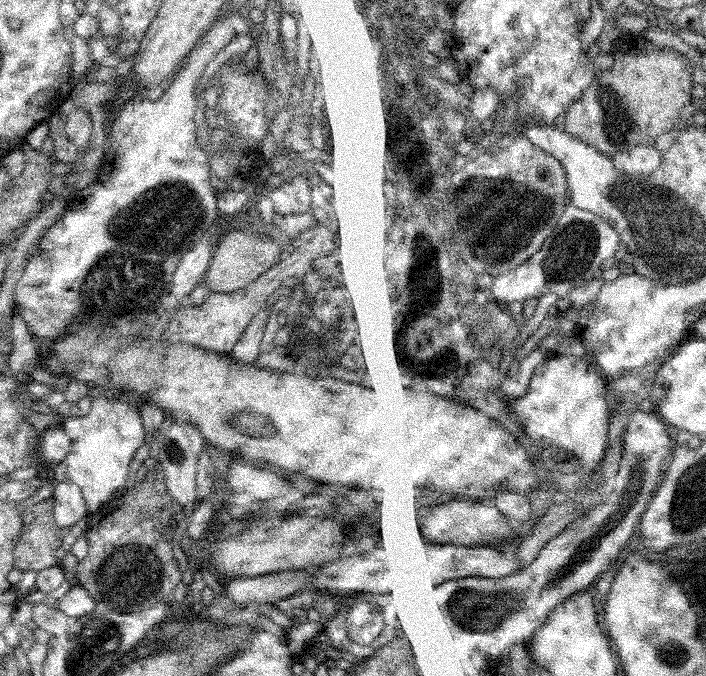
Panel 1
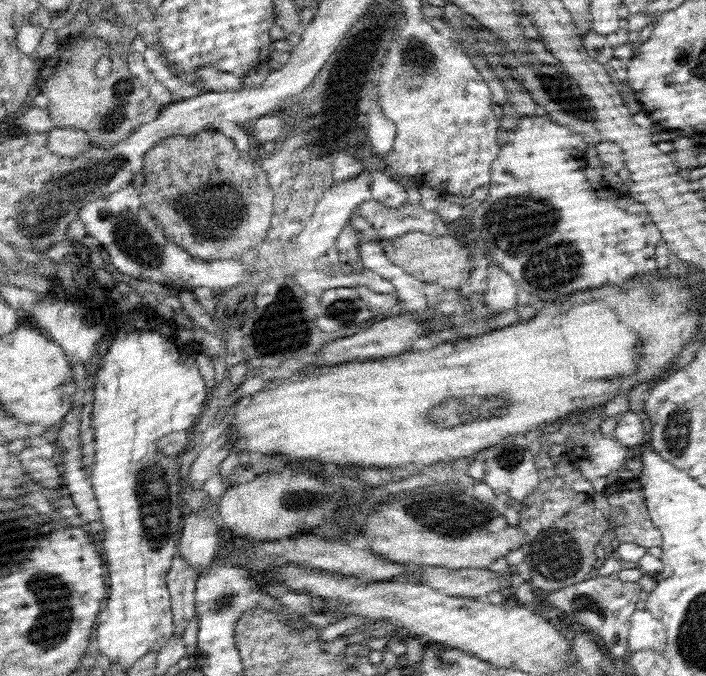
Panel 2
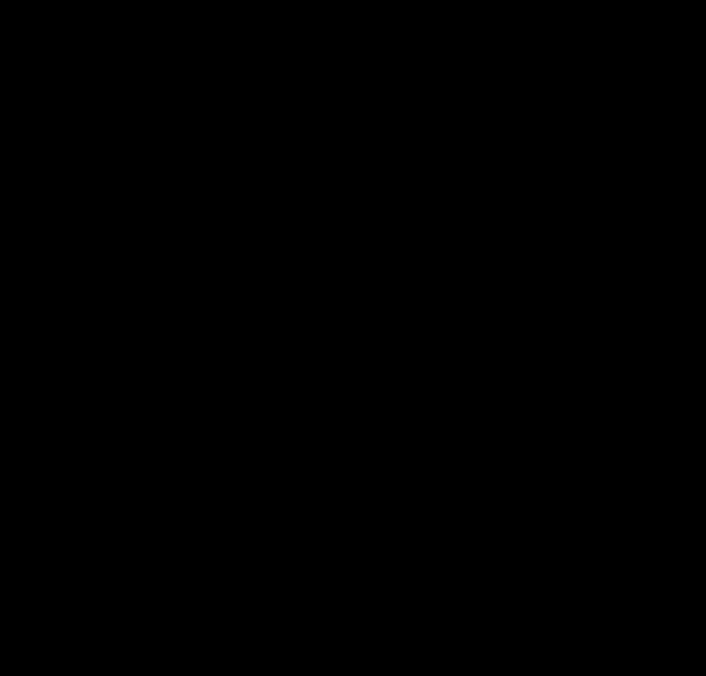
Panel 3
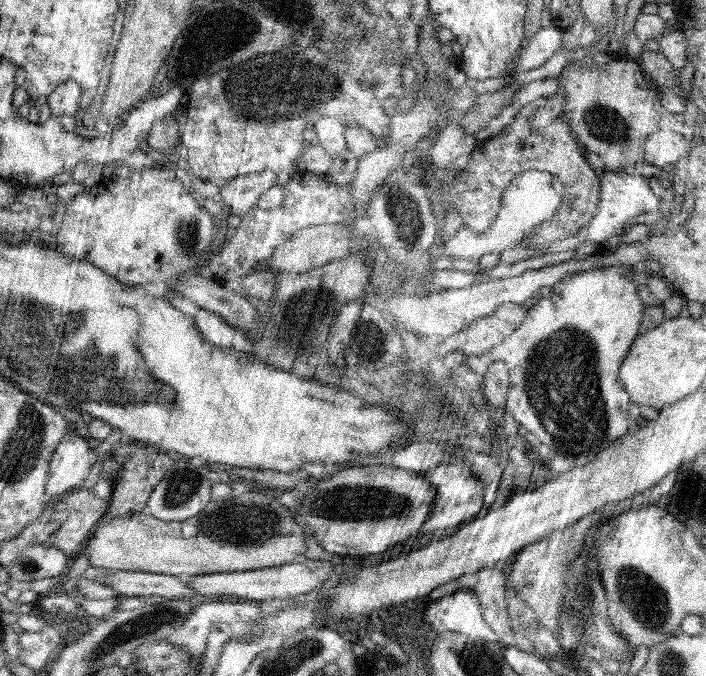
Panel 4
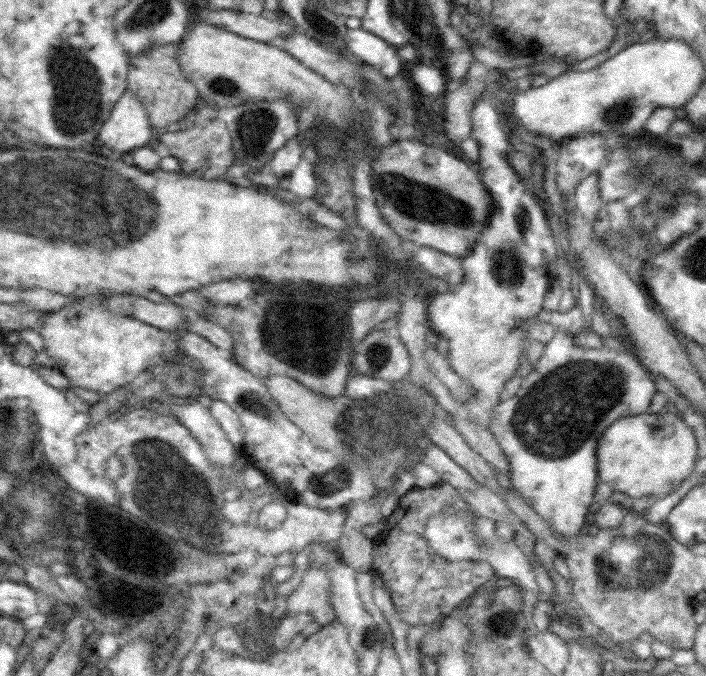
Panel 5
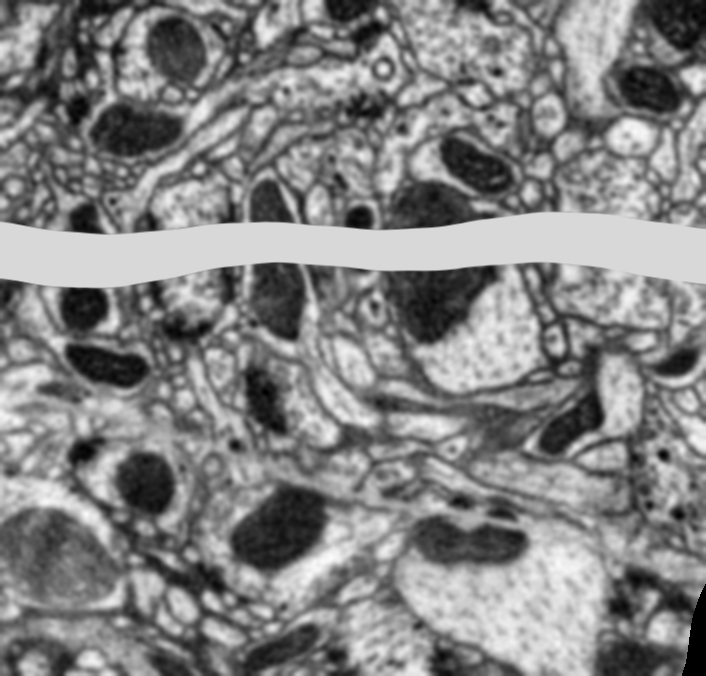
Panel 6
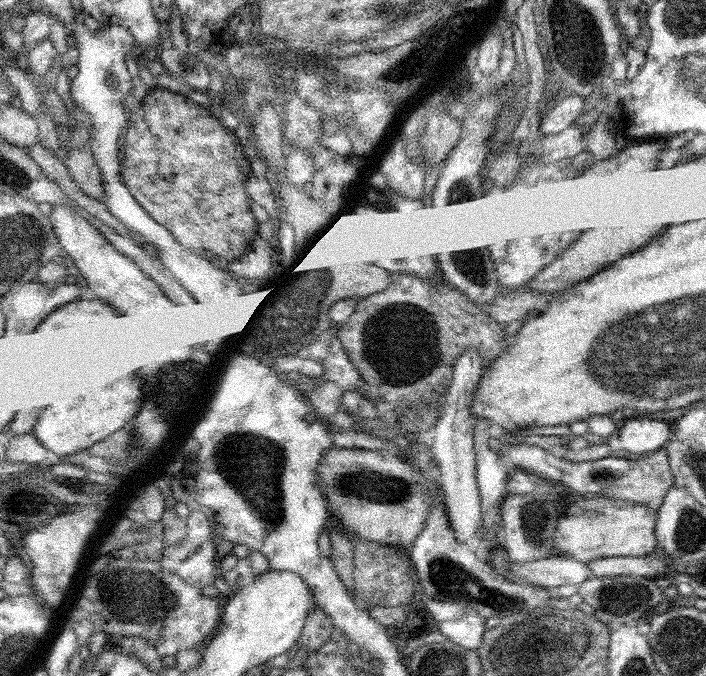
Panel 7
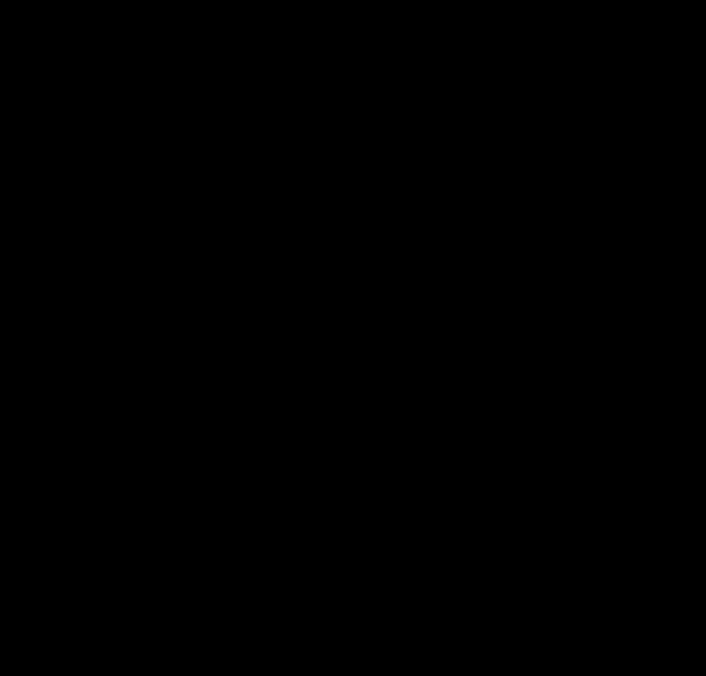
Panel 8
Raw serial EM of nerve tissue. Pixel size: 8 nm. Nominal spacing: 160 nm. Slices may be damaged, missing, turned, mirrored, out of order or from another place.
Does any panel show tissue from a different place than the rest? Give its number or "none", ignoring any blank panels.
6

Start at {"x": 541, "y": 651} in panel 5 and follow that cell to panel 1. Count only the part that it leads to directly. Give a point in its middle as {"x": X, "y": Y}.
{"x": 640, "y": 160}

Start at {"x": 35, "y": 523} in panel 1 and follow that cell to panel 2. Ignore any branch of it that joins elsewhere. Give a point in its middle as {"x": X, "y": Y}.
{"x": 626, "y": 503}

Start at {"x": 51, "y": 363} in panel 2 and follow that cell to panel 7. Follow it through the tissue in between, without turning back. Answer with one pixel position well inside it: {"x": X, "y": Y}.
{"x": 99, "y": 398}

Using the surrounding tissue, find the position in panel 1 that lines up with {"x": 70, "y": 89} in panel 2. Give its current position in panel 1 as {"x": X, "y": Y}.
{"x": 654, "y": 99}

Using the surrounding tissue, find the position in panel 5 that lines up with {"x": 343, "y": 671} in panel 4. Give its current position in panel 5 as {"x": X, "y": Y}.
{"x": 484, "y": 37}

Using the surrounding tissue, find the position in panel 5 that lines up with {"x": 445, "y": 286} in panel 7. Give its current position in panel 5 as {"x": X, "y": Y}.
{"x": 219, "y": 353}

